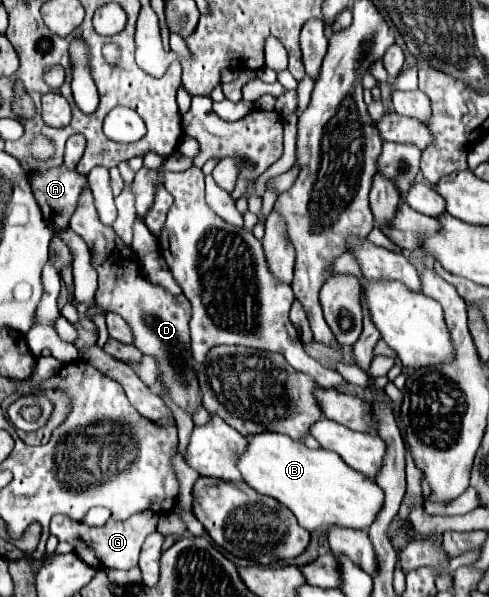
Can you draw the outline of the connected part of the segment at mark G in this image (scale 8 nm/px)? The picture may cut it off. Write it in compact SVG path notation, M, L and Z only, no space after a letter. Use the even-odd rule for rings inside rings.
M141 511L131 515L127 521L115 521L109 519L103 527L87 527L83 523L75 523L69 517L57 515L51 521L51 535L57 535L59 541L69 541L75 549L79 549L79 557L83 561L87 561L87 565L93 565L95 569L107 569L107 567L115 567L115 569L133 569L137 567L139 561L139 551L141 545L145 541L145 537L153 531L157 531L157 519L159 515L153 511Z

